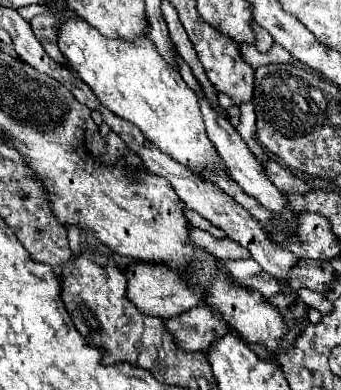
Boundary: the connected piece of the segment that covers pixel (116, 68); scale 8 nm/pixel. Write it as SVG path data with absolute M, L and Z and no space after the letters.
M79 16L65 18L59 24L59 36L57 46L69 66L77 72L77 76L93 90L93 94L101 100L105 108L109 108L113 114L117 114L123 120L129 120L135 124L143 136L153 142L161 152L171 156L177 162L187 160L187 166L191 168L211 168L217 166L217 172L209 176L209 180L219 186L225 194L229 194L235 202L239 202L245 210L251 212L253 218L259 222L267 222L273 214L265 208L261 208L253 198L249 198L239 184L233 182L227 168L223 166L215 146L207 138L205 126L203 126L203 114L199 110L199 98L195 92L183 82L181 74L163 62L159 52L155 50L155 44L147 40L147 36L139 36L133 42L127 40L111 40L99 34L97 28L93 28L89 22L85 22Z

